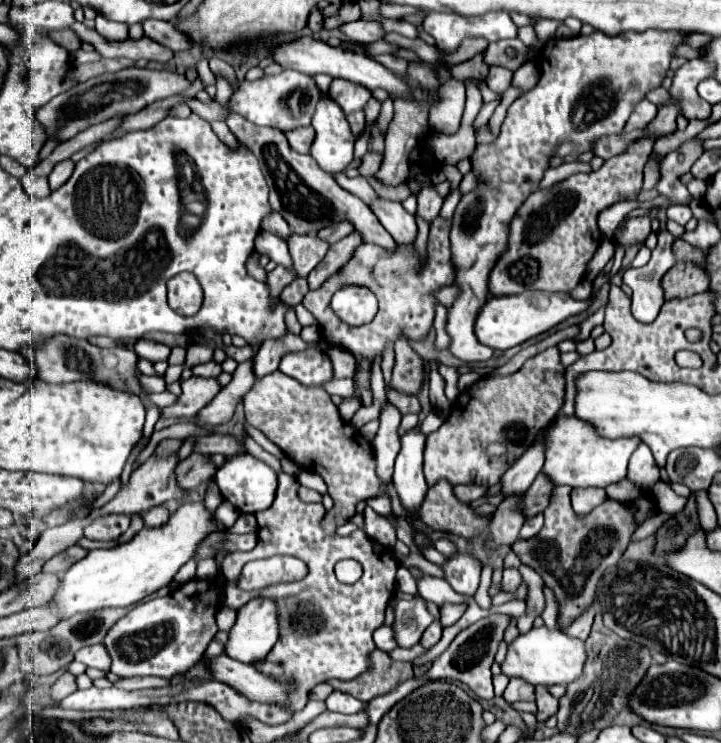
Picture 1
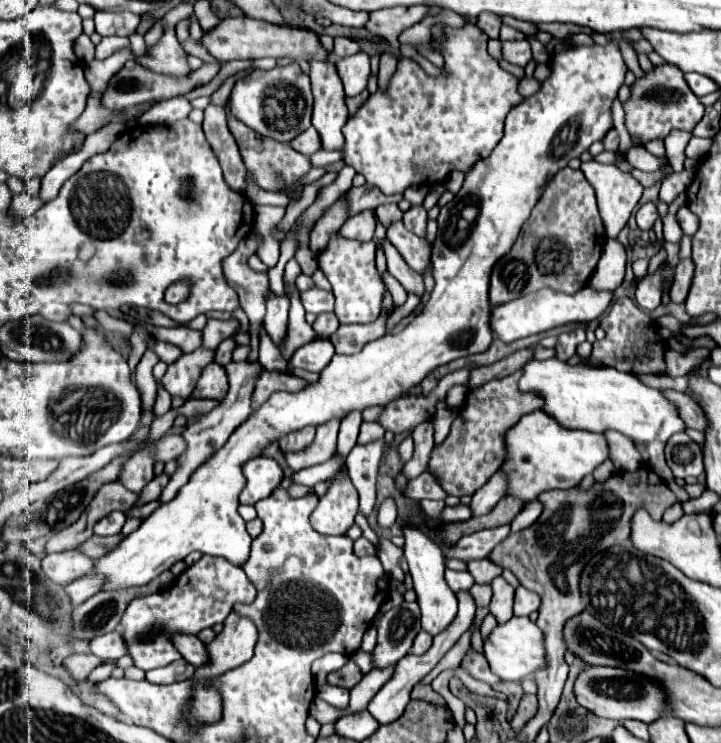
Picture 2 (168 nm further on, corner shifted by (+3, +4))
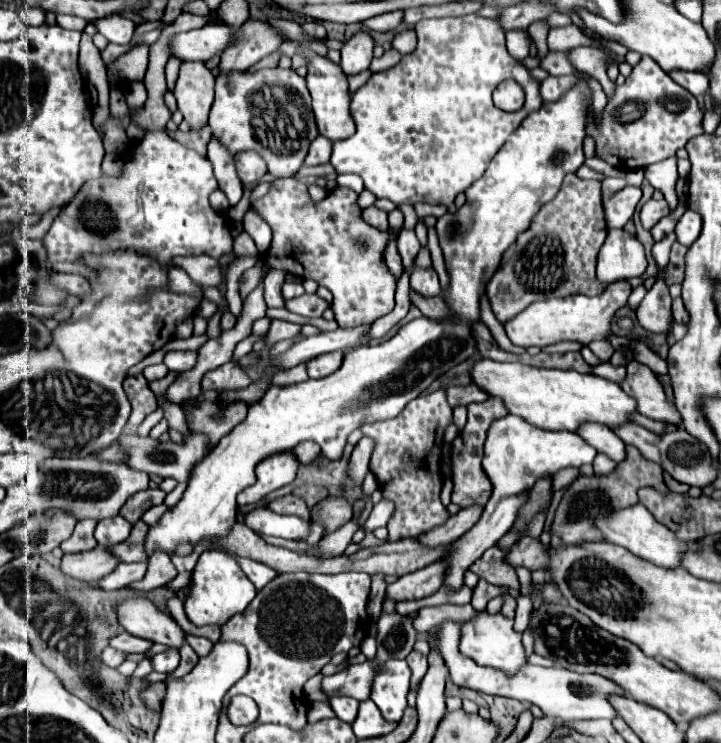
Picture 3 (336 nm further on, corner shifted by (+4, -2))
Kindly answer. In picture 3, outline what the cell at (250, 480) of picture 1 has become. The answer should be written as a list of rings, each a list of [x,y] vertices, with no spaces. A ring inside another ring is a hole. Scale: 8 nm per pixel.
[[[286,450],[284,454],[272,454],[272,458],[266,458],[256,466],[256,482],[238,494],[238,504],[254,504],[266,494],[290,484],[296,478],[298,464],[300,462],[292,450]]]

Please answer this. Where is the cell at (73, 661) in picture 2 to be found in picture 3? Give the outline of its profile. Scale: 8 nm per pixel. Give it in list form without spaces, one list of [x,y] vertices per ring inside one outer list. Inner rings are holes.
[[[108,646],[102,652],[102,662],[106,662],[106,666],[110,666],[110,668],[118,668],[126,658],[128,658],[128,654],[124,654],[120,650],[112,650],[112,646]]]

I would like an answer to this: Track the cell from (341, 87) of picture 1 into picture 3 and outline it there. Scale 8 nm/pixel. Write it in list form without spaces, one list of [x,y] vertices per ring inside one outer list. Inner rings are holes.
[[[356,32],[342,46],[342,62],[340,62],[342,70],[346,74],[368,70],[372,62],[372,50],[374,50],[374,38],[368,32]]]

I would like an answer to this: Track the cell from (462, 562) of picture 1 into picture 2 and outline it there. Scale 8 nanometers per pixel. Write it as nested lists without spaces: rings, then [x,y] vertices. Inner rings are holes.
[[[467,590],[457,592],[457,600],[459,600],[459,610],[457,610],[455,620],[449,624],[449,628],[435,636],[433,646],[431,646],[425,654],[421,654],[421,656],[407,654],[405,658],[401,658],[401,660],[397,662],[397,670],[395,670],[393,678],[377,692],[377,694],[373,696],[373,700],[367,704],[367,712],[369,712],[379,724],[389,724],[389,722],[397,720],[397,718],[403,714],[403,710],[405,710],[405,706],[407,706],[407,702],[409,702],[409,692],[411,692],[411,688],[413,688],[419,680],[423,680],[423,676],[427,676],[427,674],[435,668],[435,664],[447,654],[447,650],[451,650],[451,648],[455,646],[455,642],[461,638],[461,634],[471,628],[471,622],[473,622],[473,616],[475,616],[475,600],[473,600],[471,592],[467,592]]]

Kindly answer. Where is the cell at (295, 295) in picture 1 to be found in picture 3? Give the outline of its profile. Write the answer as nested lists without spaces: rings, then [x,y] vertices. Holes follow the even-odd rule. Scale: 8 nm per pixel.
[[[284,282],[282,294],[284,294],[286,300],[288,300],[288,298],[296,298],[296,296],[302,296],[302,294],[304,294],[304,288],[302,288],[302,284],[298,284],[298,282]]]

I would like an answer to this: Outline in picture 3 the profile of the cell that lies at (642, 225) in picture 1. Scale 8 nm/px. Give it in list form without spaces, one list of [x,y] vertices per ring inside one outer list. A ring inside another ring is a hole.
[[[650,198],[644,206],[642,206],[642,212],[640,212],[640,220],[644,224],[646,230],[650,230],[660,218],[668,216],[670,214],[670,208],[668,208],[668,202],[666,200],[654,200]]]

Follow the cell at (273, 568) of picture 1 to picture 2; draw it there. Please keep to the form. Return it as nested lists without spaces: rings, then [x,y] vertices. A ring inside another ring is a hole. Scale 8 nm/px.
[[[203,556],[197,564],[179,574],[169,588],[129,602],[119,622],[119,634],[125,642],[127,656],[131,656],[133,664],[141,670],[169,666],[181,658],[171,640],[173,636],[199,634],[203,628],[211,628],[213,624],[223,622],[235,602],[251,604],[255,596],[257,588],[247,578],[243,568],[227,562],[225,558]]]

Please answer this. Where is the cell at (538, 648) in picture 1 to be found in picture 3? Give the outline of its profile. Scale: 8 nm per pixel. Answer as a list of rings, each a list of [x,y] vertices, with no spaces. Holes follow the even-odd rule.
[[[486,610],[476,612],[472,620],[460,624],[460,652],[480,666],[492,666],[508,674],[514,674],[520,666],[526,664],[526,654],[522,646],[522,634],[514,632],[512,624],[514,622],[502,616],[500,612],[498,614],[488,614]]]

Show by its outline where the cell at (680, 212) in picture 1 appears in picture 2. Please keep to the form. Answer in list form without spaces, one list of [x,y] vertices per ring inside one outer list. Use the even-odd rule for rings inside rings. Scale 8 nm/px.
[[[681,206],[681,208],[677,210],[677,222],[681,224],[683,234],[695,234],[695,232],[697,232],[699,218],[697,218],[687,206]]]

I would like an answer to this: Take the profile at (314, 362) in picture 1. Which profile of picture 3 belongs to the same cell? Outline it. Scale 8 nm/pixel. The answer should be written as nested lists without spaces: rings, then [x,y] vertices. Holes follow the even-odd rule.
[[[328,352],[322,356],[316,356],[308,362],[308,374],[310,378],[324,378],[328,374],[332,374],[334,370],[340,368],[344,354],[342,352]]]

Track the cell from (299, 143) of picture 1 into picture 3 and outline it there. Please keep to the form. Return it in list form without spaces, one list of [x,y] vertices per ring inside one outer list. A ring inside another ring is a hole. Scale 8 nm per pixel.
[[[318,136],[312,144],[310,144],[310,152],[304,160],[306,166],[318,166],[318,164],[326,164],[330,160],[332,154],[332,142],[328,142],[328,138]]]

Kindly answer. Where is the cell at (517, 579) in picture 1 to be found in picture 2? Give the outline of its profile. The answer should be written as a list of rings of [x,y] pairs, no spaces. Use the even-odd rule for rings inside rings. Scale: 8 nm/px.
[[[497,576],[493,582],[493,598],[489,604],[491,614],[497,618],[499,624],[505,624],[509,618],[513,618],[513,598],[515,598],[515,588],[503,578]]]

